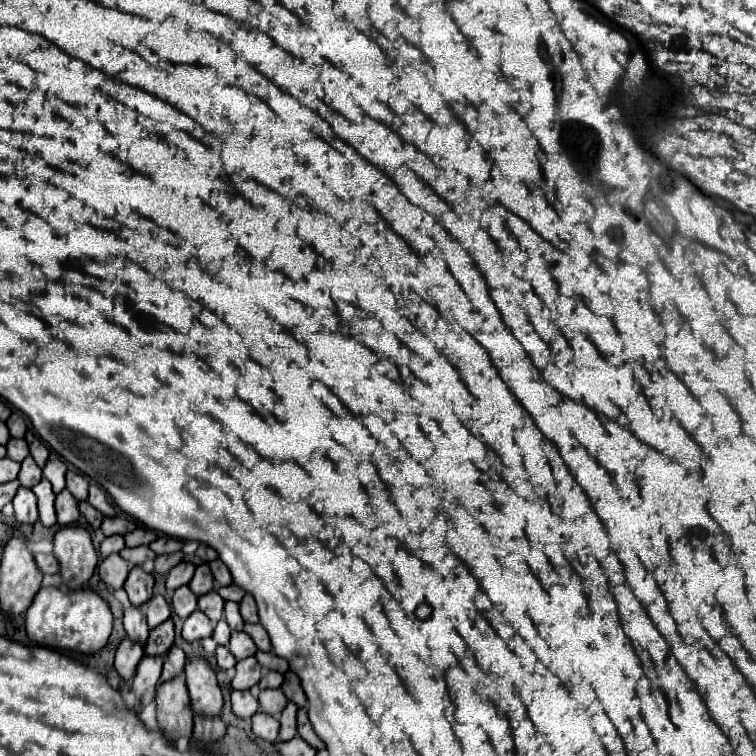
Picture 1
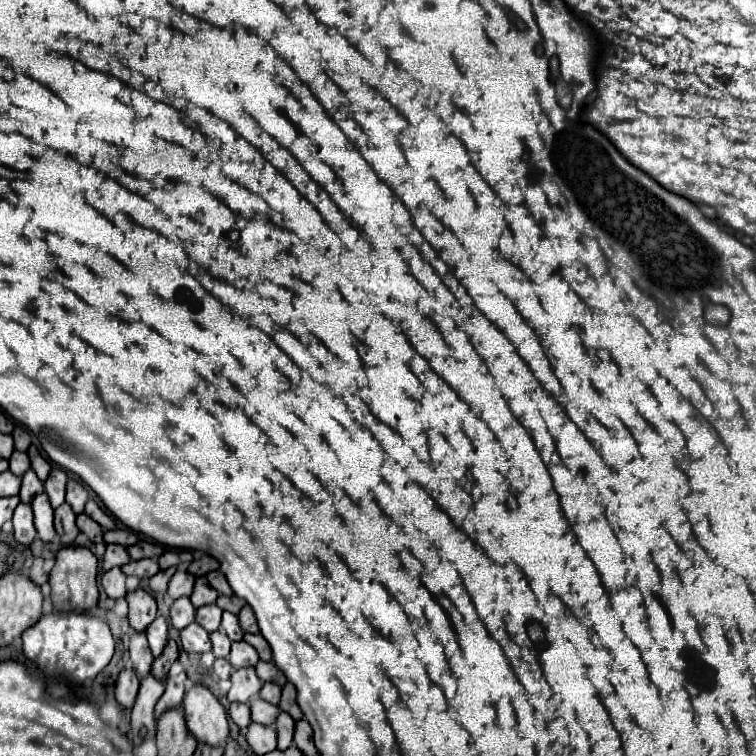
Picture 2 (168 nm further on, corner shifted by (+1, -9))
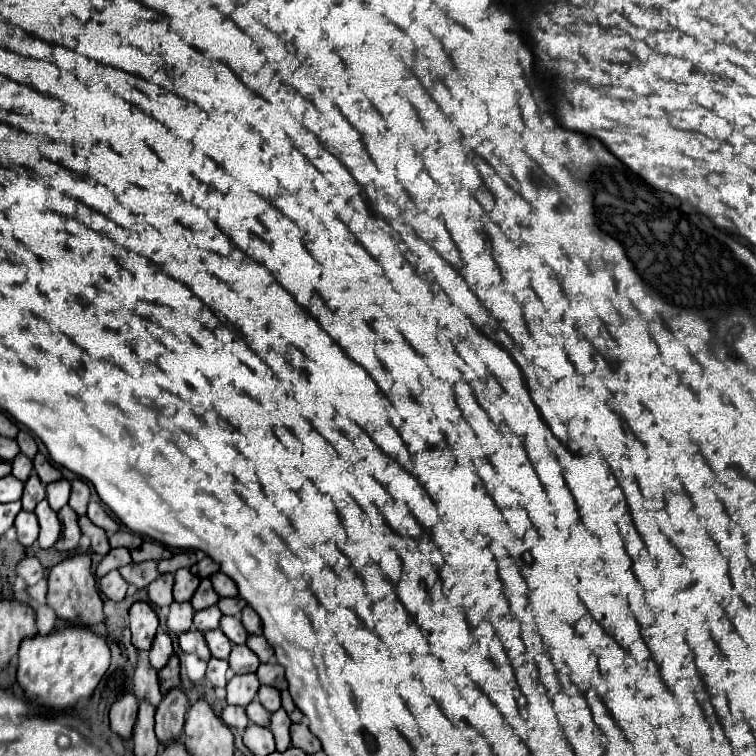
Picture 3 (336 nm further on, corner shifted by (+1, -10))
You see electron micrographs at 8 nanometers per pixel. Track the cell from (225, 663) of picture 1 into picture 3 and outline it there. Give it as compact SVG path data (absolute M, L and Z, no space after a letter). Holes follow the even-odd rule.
M210 658L208 660L208 670L206 670L206 680L212 686L226 686L226 670L228 670L228 662L226 660Z

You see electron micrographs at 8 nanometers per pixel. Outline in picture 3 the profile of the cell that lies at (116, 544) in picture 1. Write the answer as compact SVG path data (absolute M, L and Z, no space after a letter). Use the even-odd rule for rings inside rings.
M114 548L114 550L110 550L110 552L104 556L104 560L98 564L96 576L102 578L102 576L106 576L110 570L122 568L122 566L126 566L126 564L130 564L130 562L132 562L132 558L130 558L130 552L128 552L126 548Z

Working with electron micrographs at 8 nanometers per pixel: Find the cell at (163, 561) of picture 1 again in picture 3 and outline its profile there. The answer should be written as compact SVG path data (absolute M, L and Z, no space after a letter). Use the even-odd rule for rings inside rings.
M162 574L148 586L148 596L156 606L170 606L174 602L172 598L172 584L174 574Z

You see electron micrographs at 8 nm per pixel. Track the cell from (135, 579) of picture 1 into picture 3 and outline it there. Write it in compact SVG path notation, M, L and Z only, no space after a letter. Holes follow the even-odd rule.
M136 602L130 608L130 630L132 630L132 644L138 652L150 650L152 640L158 630L158 616L146 602Z

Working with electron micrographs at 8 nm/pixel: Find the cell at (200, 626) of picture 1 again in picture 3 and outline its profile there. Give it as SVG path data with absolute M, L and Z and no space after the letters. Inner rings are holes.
M188 630L188 632L184 632L184 634L180 634L180 648L184 650L184 652L192 652L192 654L196 654L200 660L210 660L210 650L208 650L208 646L206 646L206 642L204 642L204 634L202 632L198 632L198 630Z

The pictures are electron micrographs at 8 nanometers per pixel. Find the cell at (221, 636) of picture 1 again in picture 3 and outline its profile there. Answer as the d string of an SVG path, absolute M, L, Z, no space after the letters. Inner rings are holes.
M220 628L210 630L210 632L206 632L204 636L206 636L206 644L208 644L212 656L214 656L214 658L222 658L222 660L226 660L228 654L230 654L232 642L222 634L222 630L220 630Z

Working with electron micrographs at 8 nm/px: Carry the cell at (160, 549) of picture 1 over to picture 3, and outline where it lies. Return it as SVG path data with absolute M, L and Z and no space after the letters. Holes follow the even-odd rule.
M180 552L180 554L174 554L174 556L168 558L168 560L158 562L158 572L160 572L160 574L176 572L176 570L188 568L188 566L192 566L192 564L194 564L194 560L190 558L190 554L188 554L188 552Z

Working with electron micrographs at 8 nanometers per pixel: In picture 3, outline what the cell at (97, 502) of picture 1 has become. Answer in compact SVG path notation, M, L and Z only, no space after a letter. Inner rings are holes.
M90 502L90 504L88 504L88 518L90 518L96 526L104 528L108 534L114 534L114 532L120 530L120 524L118 524L118 522L104 510L104 506L98 504L98 502Z

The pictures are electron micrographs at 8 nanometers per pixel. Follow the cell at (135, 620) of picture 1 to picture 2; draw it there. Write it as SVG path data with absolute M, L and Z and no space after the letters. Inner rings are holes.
M134 633L130 637L130 659L134 665L134 671L138 673L138 677L146 677L146 673L150 673L150 665L154 655L150 653L148 641L146 641L146 633Z

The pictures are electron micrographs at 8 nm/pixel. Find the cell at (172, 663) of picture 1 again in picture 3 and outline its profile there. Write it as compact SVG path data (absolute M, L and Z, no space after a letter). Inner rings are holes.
M180 688L170 690L162 698L160 706L156 708L156 738L162 746L182 736L186 710L188 710L188 698Z

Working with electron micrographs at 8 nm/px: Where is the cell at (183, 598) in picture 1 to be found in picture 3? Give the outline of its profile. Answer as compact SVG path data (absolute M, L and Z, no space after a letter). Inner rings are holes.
M172 602L170 614L168 614L168 630L174 634L182 634L192 628L192 618L194 618L194 608L190 602Z

